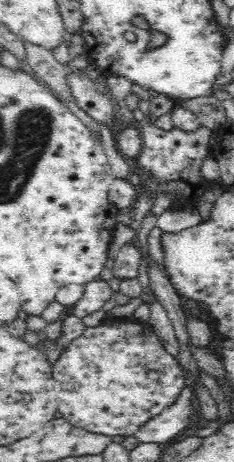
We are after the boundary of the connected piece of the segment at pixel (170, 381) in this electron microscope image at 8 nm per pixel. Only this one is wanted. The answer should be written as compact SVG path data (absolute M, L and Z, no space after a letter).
M125 320L122 322L111 322L111 324L100 324L98 326L85 327L79 337L75 337L65 349L61 350L58 356L58 360L52 364L52 374L55 383L57 383L56 399L58 404L58 414L64 420L67 420L73 426L88 430L89 432L95 432L107 437L113 437L119 435L125 437L127 435L135 436L135 431L145 422L149 422L153 416L161 414L165 408L173 406L175 400L179 397L179 394L183 391L185 386L185 374L184 370L178 366L175 356L169 354L163 344L159 341L155 332L151 329L151 325L147 323L135 323L131 320Z

